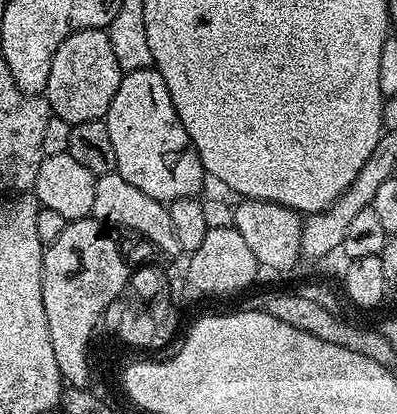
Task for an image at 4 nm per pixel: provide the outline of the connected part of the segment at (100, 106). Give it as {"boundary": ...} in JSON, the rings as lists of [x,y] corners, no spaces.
{"boundary":[[[81,29],[73,31],[53,53],[53,65],[49,65],[49,81],[45,98],[51,106],[54,118],[77,124],[94,119],[106,120],[109,105],[113,105],[113,93],[117,93],[124,71],[117,65],[113,45],[106,30]]]}

